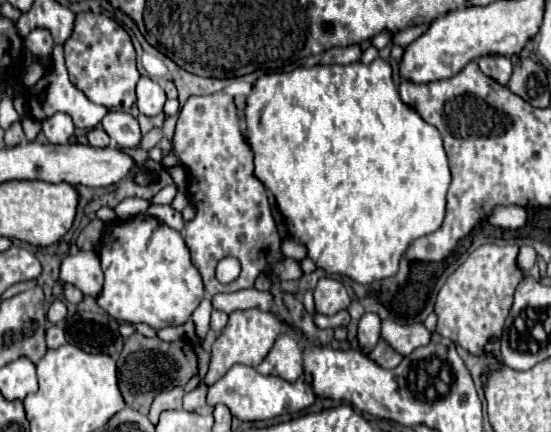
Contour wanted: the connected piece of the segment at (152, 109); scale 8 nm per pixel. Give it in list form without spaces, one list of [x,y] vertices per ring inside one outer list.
[[[143,76],[137,82],[137,106],[145,116],[157,116],[163,112],[165,106],[165,90],[159,86],[159,82]]]

